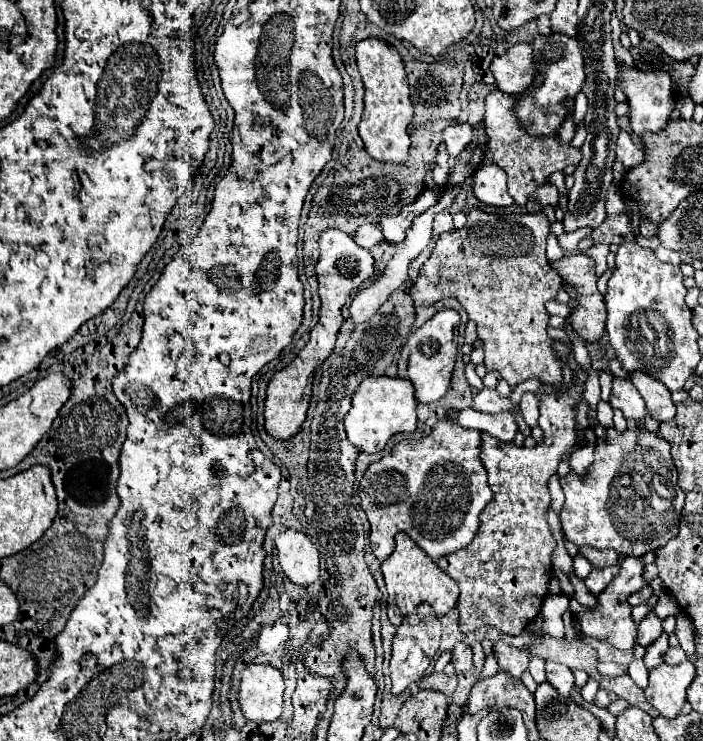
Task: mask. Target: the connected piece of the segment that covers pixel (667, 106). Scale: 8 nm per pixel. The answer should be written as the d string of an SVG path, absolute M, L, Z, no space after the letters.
M618 65L617 69L618 82L617 86L620 91L626 95L628 99L628 121L630 121L630 129L636 135L642 135L644 131L660 131L662 127L666 127L670 113L676 107L676 93L672 87L672 79L670 75L666 75L666 71L638 71L636 67L628 67L628 65Z

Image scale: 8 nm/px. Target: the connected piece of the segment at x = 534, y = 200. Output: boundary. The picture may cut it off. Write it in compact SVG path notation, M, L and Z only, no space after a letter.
M544 183L538 187L538 191L530 197L530 201L526 203L526 209L530 213L542 211L546 205L552 205L554 209L560 205L560 193L552 183Z

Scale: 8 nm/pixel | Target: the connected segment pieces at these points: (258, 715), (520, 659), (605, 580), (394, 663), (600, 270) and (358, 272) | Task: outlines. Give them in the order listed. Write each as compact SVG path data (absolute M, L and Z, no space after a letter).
M250 665L242 671L240 705L248 721L276 721L282 715L284 679L272 665Z
M494 643L494 655L498 661L498 667L506 671L514 681L522 681L524 671L528 671L530 665L530 651L528 649L518 649L508 643Z
M616 564L606 569L592 569L592 573L586 577L586 587L590 589L592 595L598 595L606 589L606 585L614 579L614 575L620 571L620 564Z
M420 603L412 613L412 623L402 623L394 635L392 659L390 659L390 677L394 695L402 693L410 683L418 683L424 677L426 669L440 651L440 637L442 637L440 617L434 615L434 609L428 603L426 605Z
M597 244L587 249L583 254L592 257L596 261L596 275L600 277L607 269L607 256L610 253L609 246Z
M326 229L322 233L318 245L320 245L320 259L316 265L316 275L318 275L318 283L320 283L318 295L322 301L320 321L312 329L310 341L296 355L296 359L288 367L278 371L268 383L268 395L264 401L264 407L266 407L264 409L264 417L266 417L264 427L266 427L268 435L272 435L274 439L292 439L300 431L300 427L306 419L310 397L312 397L314 373L334 349L336 333L342 325L342 307L344 307L348 295L352 293L352 289L358 289L374 273L374 257L370 255L370 251L358 247L354 243L354 239L346 233L342 233L338 229Z

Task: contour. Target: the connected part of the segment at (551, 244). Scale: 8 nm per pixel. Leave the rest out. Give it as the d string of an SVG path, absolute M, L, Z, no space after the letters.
M554 233L548 235L548 261L554 263L558 259L564 257L564 251L560 249L560 243L558 243L558 237Z

